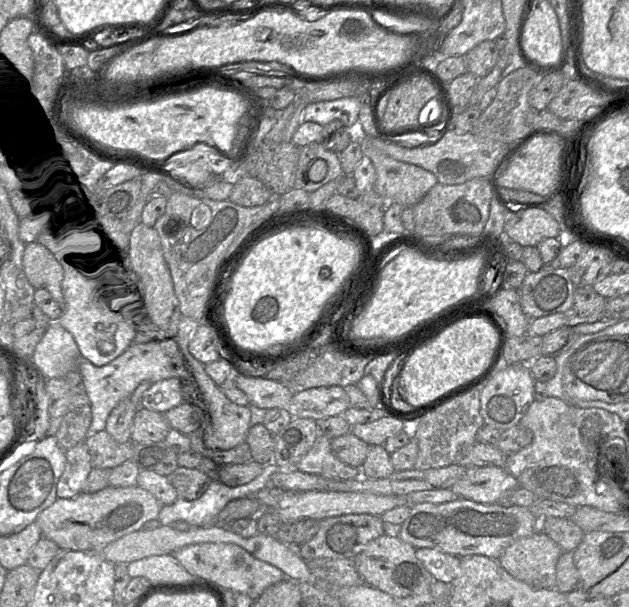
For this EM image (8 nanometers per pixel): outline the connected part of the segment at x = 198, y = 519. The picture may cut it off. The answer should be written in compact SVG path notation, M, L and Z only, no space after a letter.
M275 463L265 465L259 476L247 484L236 487L229 487L219 480L212 480L206 491L199 498L193 501L186 501L178 498L173 504L162 505L158 520L161 525L164 526L169 526L179 521L185 521L189 526L197 528L211 526L215 524L216 517L228 503L241 498L253 497L260 489L270 485L271 476L279 470L280 468Z

